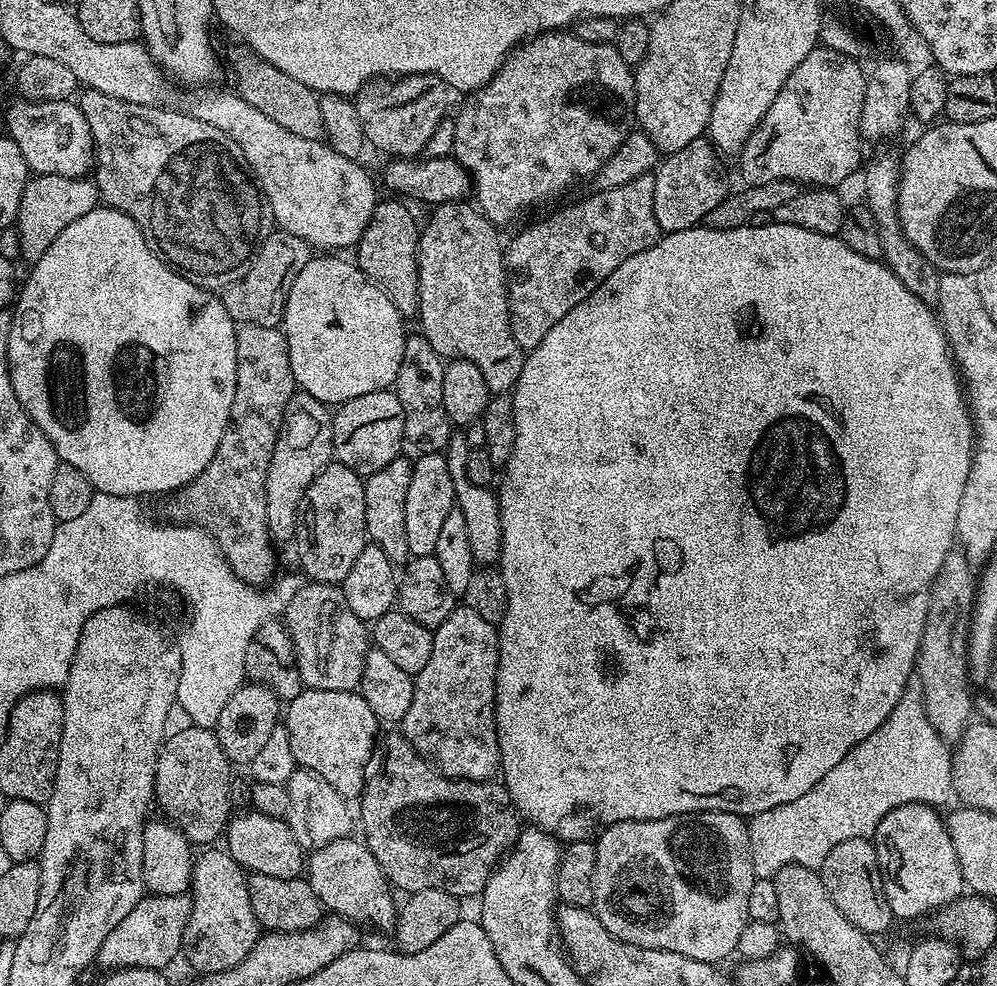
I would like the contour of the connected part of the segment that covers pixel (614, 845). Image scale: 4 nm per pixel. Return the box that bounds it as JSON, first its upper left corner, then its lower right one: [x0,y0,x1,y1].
[591,812,753,964]

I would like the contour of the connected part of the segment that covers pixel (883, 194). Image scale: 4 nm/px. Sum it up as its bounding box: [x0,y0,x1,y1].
[862,152,941,306]

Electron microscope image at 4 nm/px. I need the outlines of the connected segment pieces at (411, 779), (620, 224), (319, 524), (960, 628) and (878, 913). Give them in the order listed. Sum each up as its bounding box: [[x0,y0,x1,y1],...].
[[358,736,522,898],[504,174,662,350],[296,462,366,585],[917,549,977,743],[818,838,894,934]]

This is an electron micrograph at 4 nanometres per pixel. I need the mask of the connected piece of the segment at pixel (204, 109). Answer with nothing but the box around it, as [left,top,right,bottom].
[178,91,378,250]

